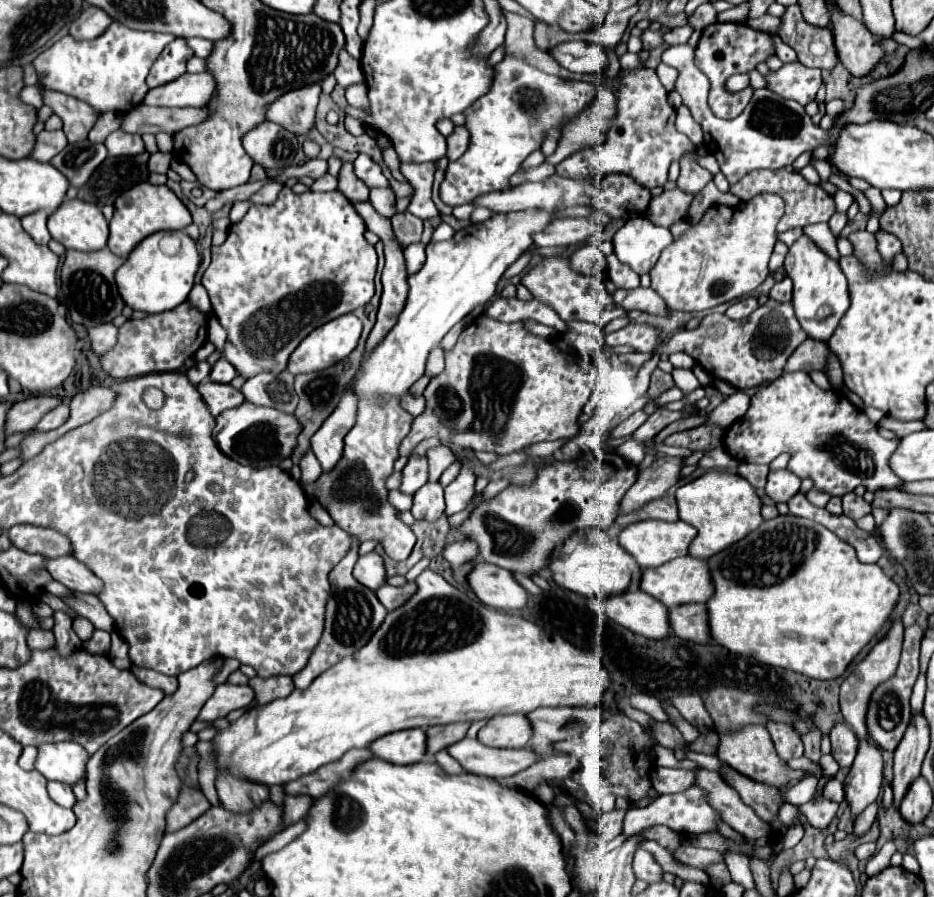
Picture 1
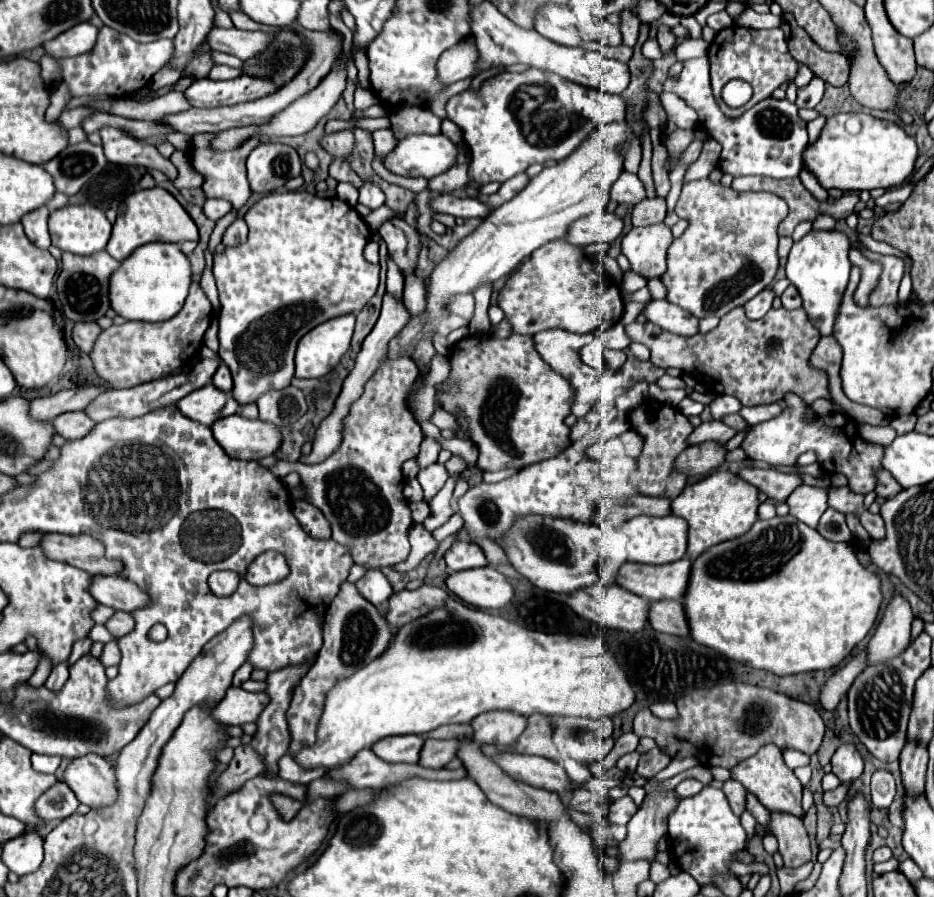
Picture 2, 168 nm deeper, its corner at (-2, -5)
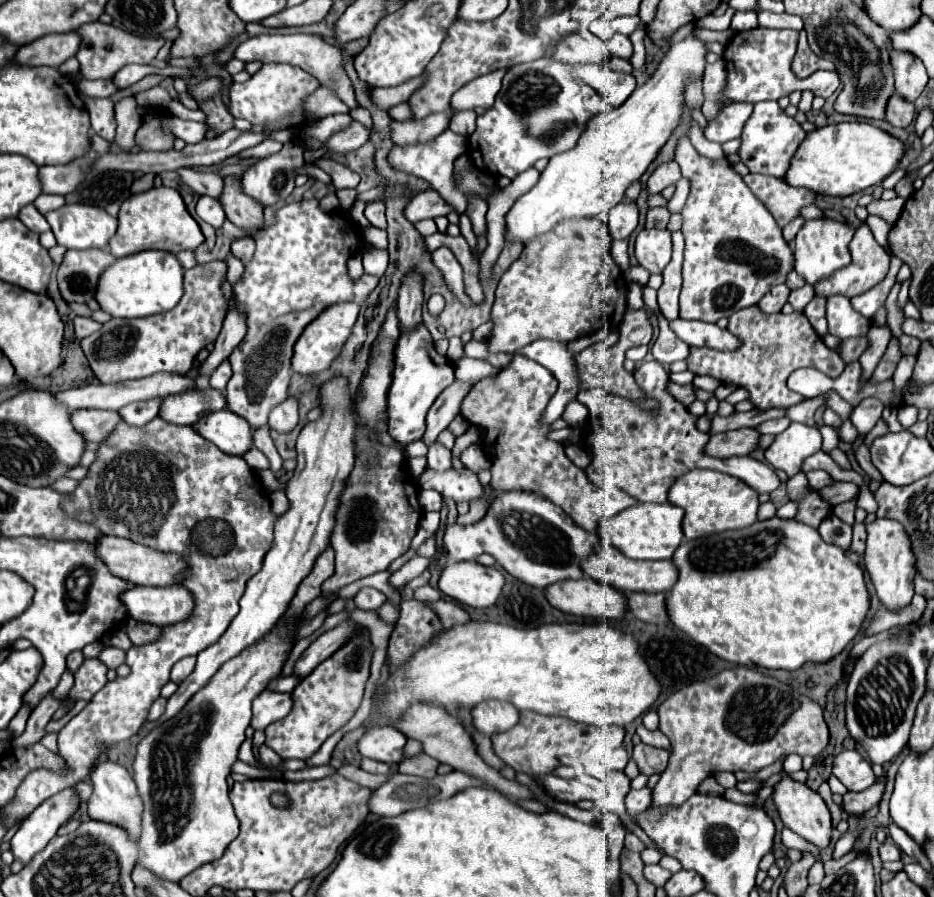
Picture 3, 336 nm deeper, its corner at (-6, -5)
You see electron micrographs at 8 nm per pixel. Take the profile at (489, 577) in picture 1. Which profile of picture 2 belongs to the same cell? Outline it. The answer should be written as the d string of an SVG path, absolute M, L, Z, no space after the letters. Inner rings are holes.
M493 566L451 572L445 586L465 604L481 610L499 610L513 598L511 584Z

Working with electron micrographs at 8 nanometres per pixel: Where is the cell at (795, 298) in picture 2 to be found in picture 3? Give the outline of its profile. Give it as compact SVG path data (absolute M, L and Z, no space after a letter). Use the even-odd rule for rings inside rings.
M803 286L803 288L797 288L797 290L791 290L789 294L789 304L795 308L795 310L803 310L815 296L815 290L813 286Z

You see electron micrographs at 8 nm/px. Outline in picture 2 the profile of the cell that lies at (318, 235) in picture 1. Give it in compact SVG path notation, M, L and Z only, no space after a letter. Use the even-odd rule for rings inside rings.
M307 190L301 192L273 192L265 198L261 198L257 204L253 204L247 214L245 222L249 226L249 240L245 244L225 248L223 254L217 254L213 260L213 270L215 270L215 280L217 280L217 290L219 290L219 302L221 302L221 312L219 312L219 358L229 366L231 376L233 376L233 398L239 402L239 406L257 402L261 394L269 390L283 390L289 386L293 378L293 354L297 348L297 342L317 324L323 324L335 316L349 314L349 312L359 312L371 296L377 292L379 286L379 266L377 264L367 264L363 258L363 248L371 238L371 228L363 222L363 218L355 212L353 206L343 202L341 198L319 198L315 194L309 194Z

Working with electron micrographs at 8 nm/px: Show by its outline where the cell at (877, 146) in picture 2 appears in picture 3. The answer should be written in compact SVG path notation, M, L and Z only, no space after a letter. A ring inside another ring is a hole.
M841 122L809 132L795 152L785 180L817 194L851 196L883 182L905 156L905 142L867 122Z

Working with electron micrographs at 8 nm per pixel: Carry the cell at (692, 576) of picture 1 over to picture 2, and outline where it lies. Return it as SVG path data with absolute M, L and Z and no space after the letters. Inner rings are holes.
M681 558L669 564L639 564L639 562L623 562L617 570L615 584L625 590L655 602L655 600L681 600L689 582L691 560Z

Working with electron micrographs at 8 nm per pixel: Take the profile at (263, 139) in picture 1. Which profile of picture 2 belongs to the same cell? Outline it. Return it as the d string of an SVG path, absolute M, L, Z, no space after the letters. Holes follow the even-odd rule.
M261 142L247 160L247 180L253 192L267 194L279 190L287 184L289 178L301 174L301 158L295 148Z

